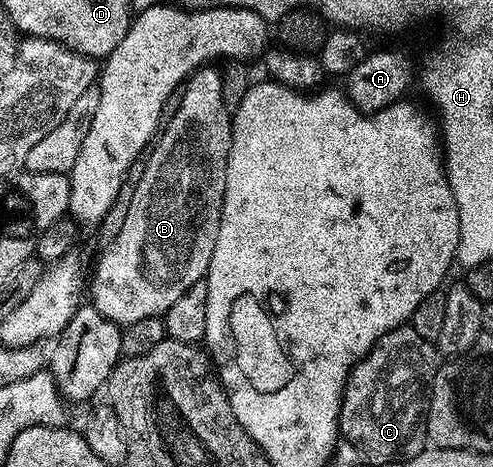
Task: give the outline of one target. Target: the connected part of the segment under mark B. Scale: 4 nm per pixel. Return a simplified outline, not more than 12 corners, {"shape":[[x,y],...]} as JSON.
{"shape":[[189,74],[91,303],[119,326],[206,280],[233,138]]}

